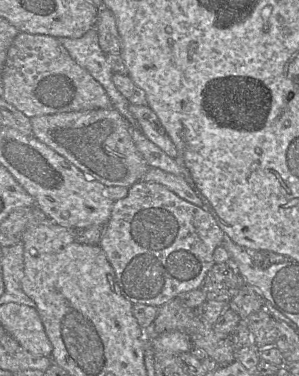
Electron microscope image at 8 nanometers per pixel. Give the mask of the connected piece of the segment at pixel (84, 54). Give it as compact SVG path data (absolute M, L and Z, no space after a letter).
M91 28L77 39L55 38L68 51L72 59L86 69L103 86L113 104L113 108L118 110L132 127L139 127L137 120L129 111L130 102L120 93L112 80L113 71L107 62L107 53L100 48L96 28Z

